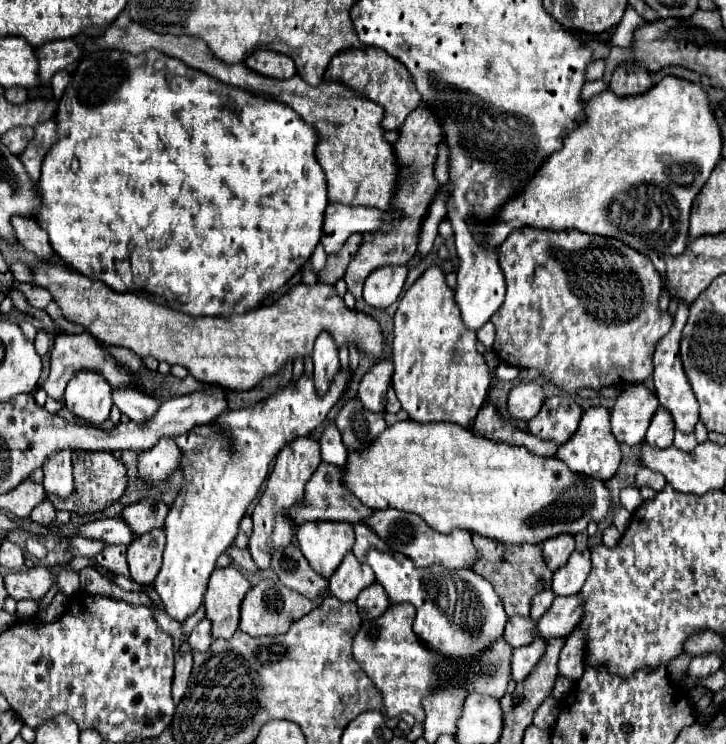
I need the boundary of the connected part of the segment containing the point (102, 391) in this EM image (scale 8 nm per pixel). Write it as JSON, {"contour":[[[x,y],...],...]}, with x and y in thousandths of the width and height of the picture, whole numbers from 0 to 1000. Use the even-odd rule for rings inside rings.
{"contour":[[[110,497],[99,505],[91,519],[91,548],[127,570],[140,570],[149,565],[154,551],[154,519],[143,511],[138,500]]]}

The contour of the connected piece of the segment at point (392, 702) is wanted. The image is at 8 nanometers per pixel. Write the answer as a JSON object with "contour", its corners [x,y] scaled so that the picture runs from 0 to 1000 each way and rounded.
{"contour":[[[540,812],[523,831],[501,833],[496,849],[488,855],[485,882],[521,925],[526,935],[529,962],[545,965],[554,957],[567,960],[576,970],[584,968],[581,941],[614,909],[617,892],[603,879],[592,876],[567,847],[570,817],[567,812]]]}

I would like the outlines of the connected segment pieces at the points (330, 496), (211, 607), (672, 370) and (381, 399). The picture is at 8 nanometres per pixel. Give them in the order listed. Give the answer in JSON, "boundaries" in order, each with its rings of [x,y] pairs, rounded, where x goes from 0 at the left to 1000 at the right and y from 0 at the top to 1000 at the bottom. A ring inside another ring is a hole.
{"boundaries":[[[[444,621],[419,656],[419,672],[397,685],[397,696],[402,699],[402,704],[410,707],[416,702],[441,699],[441,696],[444,699],[482,699],[490,704],[490,702],[499,702],[501,696],[507,696],[512,691],[512,685],[507,680],[496,677],[496,672],[490,672],[490,667],[485,661],[477,661],[468,642],[471,642],[468,629]]],[[[322,761],[298,763],[281,798],[284,828],[292,833],[295,858],[317,858],[328,847],[331,812],[344,793],[344,782]]],[[[937,409],[928,425],[928,435],[923,441],[923,446],[917,452],[912,452],[912,457],[904,462],[904,473],[901,473],[901,522],[904,522],[904,535],[909,538],[909,543],[915,548],[920,548],[928,559],[928,570],[931,578],[937,581],[956,581],[956,573],[961,567],[961,538],[956,532],[956,524],[945,508],[945,500],[939,495],[939,484],[937,484],[937,452],[939,452],[939,441],[945,435],[948,427],[948,411]]],[[[529,481],[501,503],[501,508],[493,516],[493,535],[499,538],[504,551],[512,554],[529,554],[532,546],[532,524],[537,522],[543,503],[543,487],[537,481]]]]}

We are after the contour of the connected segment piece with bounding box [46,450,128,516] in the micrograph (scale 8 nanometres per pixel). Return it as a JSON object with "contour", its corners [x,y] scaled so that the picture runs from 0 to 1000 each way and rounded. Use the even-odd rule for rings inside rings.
{"contour":[[[102,605],[99,608],[99,629],[102,640],[102,664],[94,669],[80,669],[63,664],[63,669],[72,675],[77,685],[94,685],[102,691],[129,691],[140,688],[143,683],[154,680],[165,672],[176,653],[176,637],[168,618],[157,616],[154,608],[118,608],[118,605]]]}

